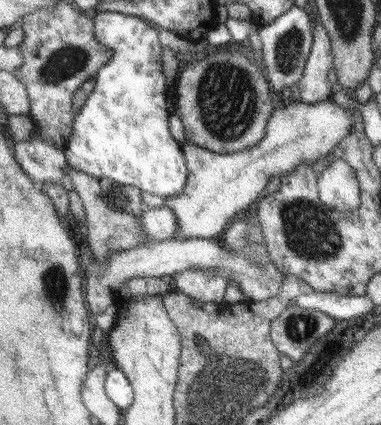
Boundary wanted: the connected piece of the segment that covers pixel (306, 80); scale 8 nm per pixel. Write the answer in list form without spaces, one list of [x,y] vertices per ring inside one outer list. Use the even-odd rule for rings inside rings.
[[[323,24],[315,25],[314,49],[306,61],[305,73],[298,81],[303,103],[315,103],[327,100],[331,97],[331,85],[328,72],[331,71],[334,62],[332,48],[328,41],[330,36]]]

